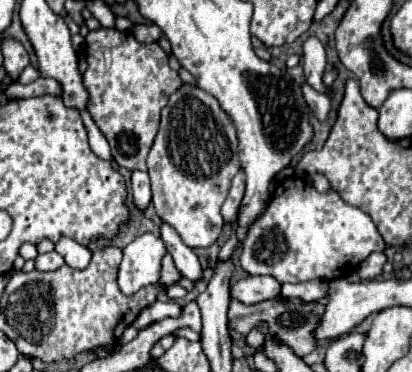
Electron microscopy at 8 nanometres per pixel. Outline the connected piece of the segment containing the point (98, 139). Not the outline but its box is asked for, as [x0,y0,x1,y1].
[81,110,111,160]

